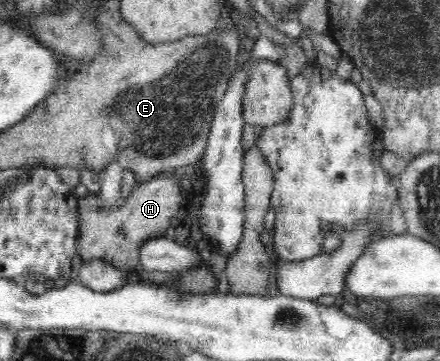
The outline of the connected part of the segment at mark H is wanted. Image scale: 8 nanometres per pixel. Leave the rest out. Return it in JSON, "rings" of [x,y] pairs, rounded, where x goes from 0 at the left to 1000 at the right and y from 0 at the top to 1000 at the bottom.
{"rings":[[[386,476],[352,488],[305,515],[289,551],[268,571],[234,571],[223,537],[198,532],[177,551],[180,676],[186,723],[211,717],[255,731],[277,751],[305,748],[318,737],[318,681],[339,662],[364,659],[409,568],[409,510]]]}

